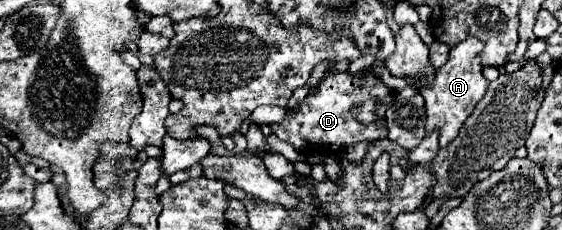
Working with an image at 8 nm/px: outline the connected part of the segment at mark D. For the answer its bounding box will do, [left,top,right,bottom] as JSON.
[269,71,395,153]

